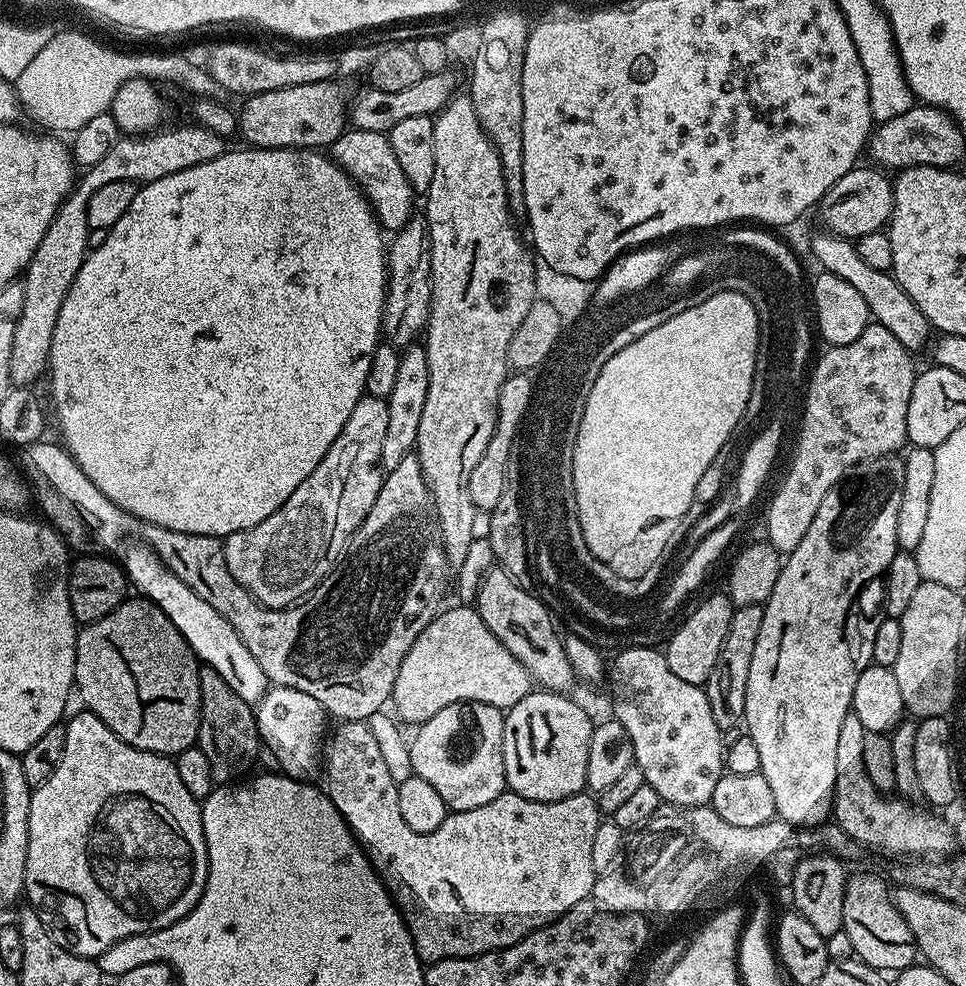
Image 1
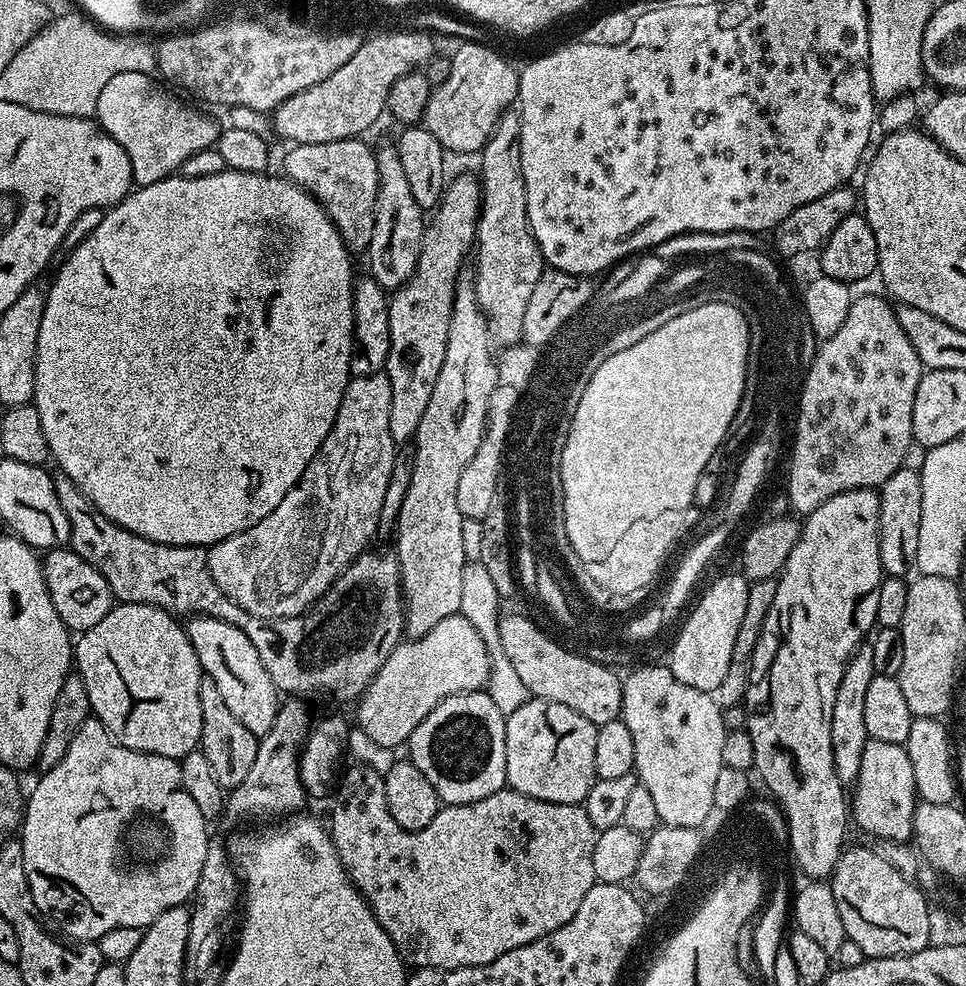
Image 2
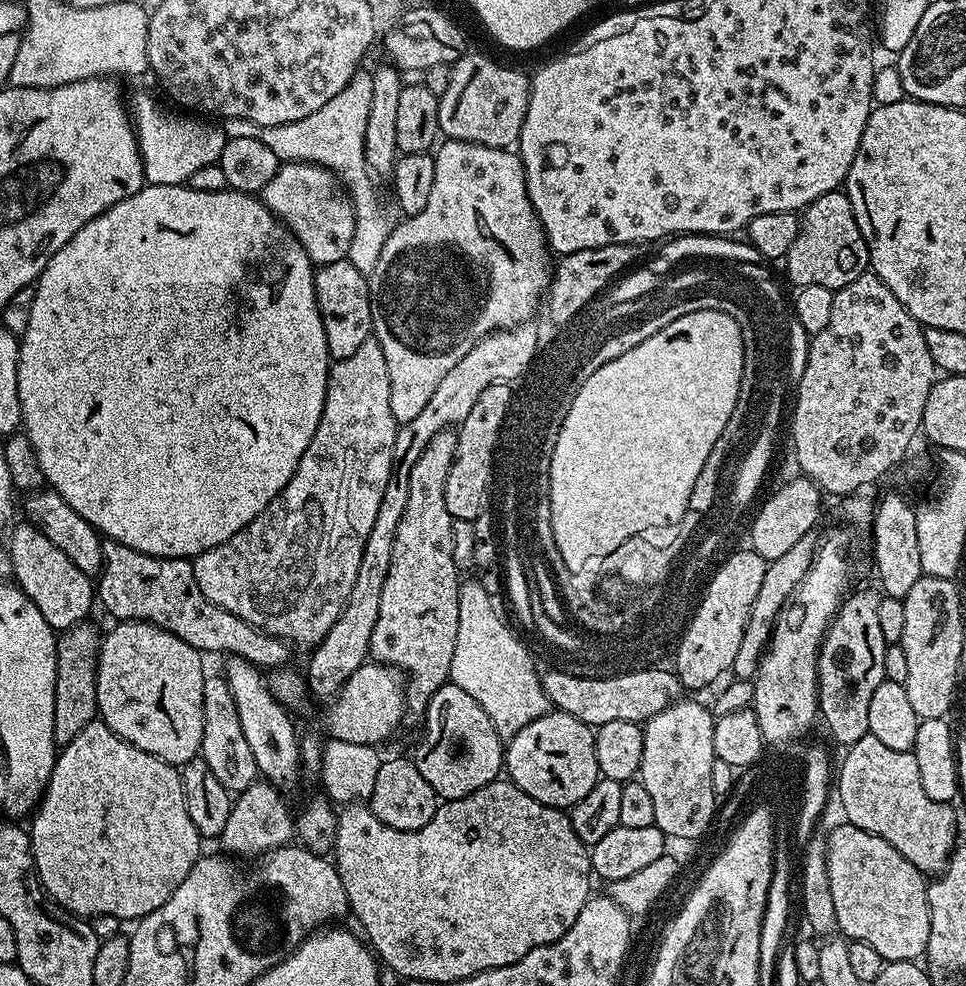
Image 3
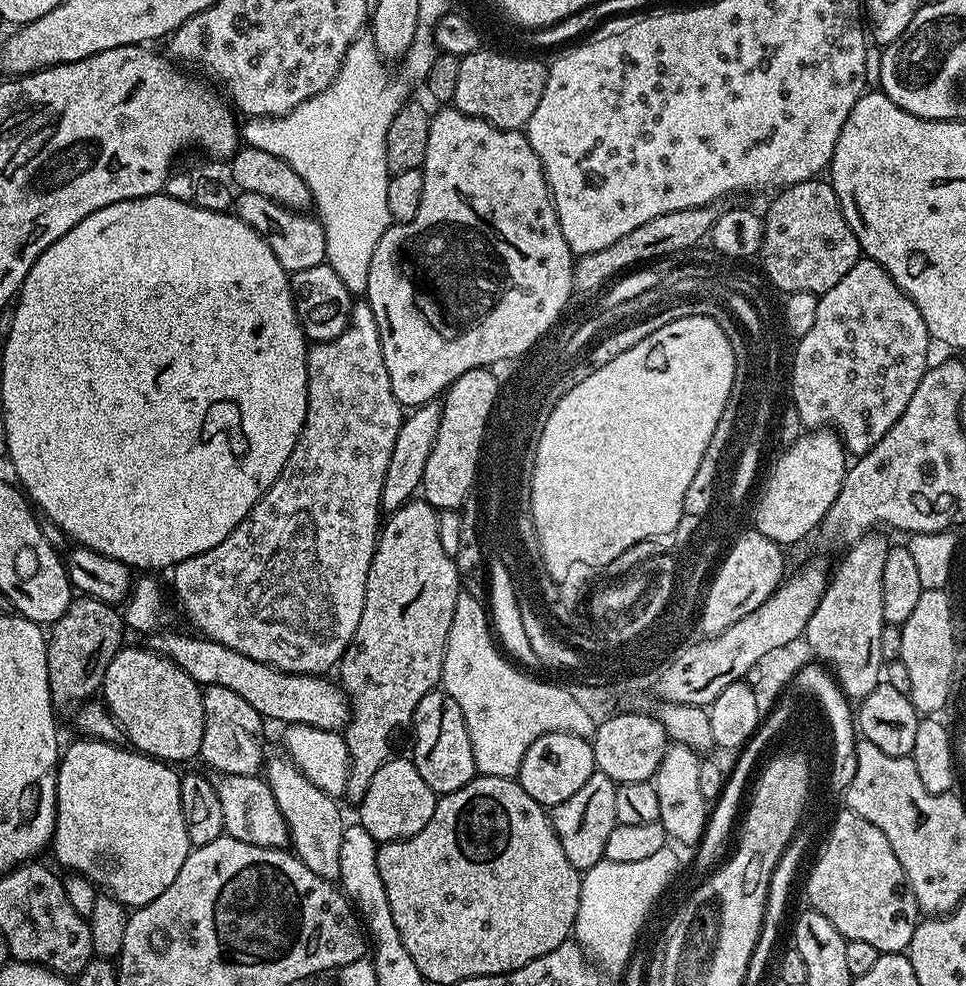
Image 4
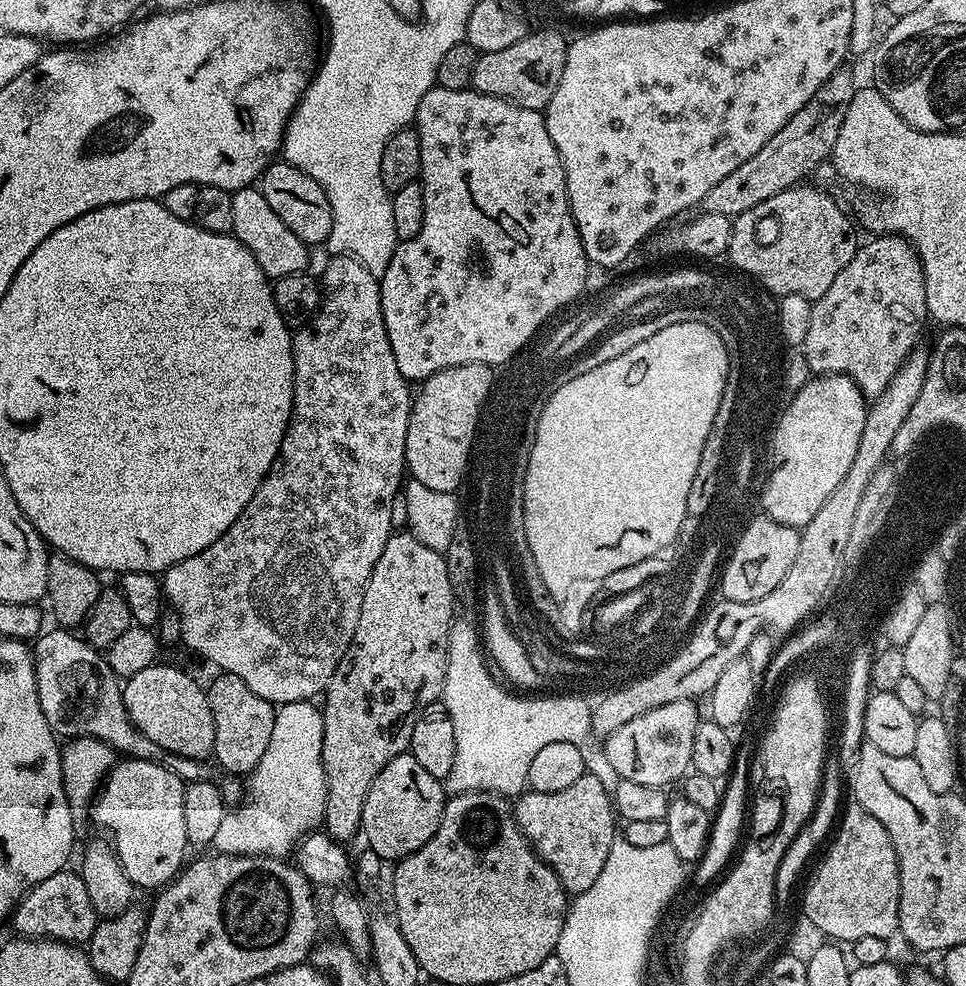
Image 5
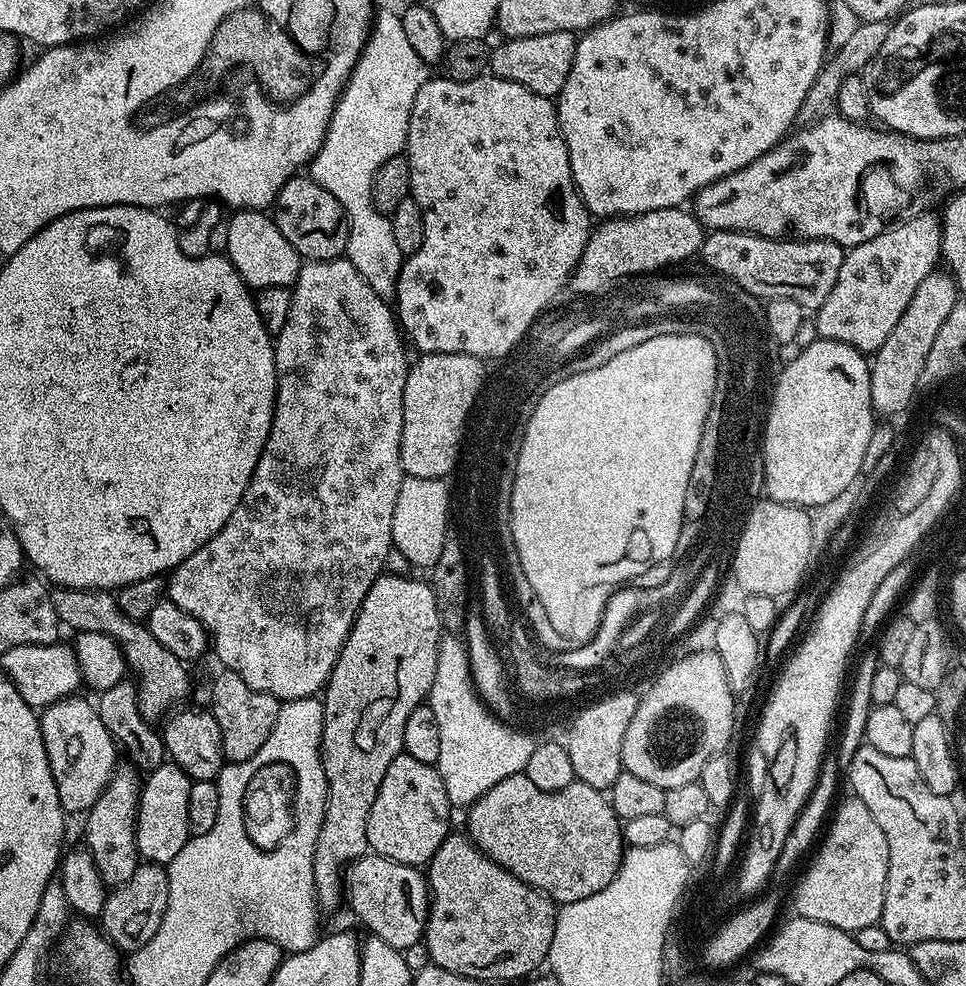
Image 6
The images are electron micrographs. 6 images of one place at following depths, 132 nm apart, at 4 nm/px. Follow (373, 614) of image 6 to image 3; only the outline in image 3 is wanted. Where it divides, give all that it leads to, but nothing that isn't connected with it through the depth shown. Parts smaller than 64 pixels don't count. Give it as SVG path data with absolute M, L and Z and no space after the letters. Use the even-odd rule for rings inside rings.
M455 431L434 434L426 450L422 450L422 458L410 470L410 495L402 522L398 522L390 572L382 585L378 620L374 622L368 647L375 663L405 668L412 675L412 681L406 684L406 700L417 710L423 709L428 698L449 683L454 642L458 638L461 581L456 580L458 569L454 566L453 518L446 510L446 474L450 472L455 449Z

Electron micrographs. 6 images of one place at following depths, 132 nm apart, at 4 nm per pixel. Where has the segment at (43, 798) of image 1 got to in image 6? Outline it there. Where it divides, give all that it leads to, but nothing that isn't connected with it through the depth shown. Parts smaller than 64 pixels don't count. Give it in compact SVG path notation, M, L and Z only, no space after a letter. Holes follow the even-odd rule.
M160 762L143 781L140 805L136 815L136 850L149 864L168 865L190 839L186 822L186 802L190 798L192 780L178 765Z

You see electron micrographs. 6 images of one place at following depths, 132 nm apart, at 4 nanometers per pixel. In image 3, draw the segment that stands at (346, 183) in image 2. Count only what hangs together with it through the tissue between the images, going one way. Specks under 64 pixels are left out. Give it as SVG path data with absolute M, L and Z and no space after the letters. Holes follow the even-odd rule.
M281 163L279 170L266 182L259 198L270 211L302 242L313 265L347 260L350 242L354 242L356 211L340 177L321 164Z

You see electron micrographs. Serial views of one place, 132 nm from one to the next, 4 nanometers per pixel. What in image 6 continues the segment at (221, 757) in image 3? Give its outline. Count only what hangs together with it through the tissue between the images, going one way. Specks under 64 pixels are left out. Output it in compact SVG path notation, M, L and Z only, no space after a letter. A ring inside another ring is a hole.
M227 670L220 673L212 680L212 705L210 711L218 722L218 730L222 730L222 750L225 761L229 764L246 762L262 750L262 742L270 738L274 730L274 722L278 722L278 710L281 701L274 699L270 694L262 694L258 690L250 690L238 674Z

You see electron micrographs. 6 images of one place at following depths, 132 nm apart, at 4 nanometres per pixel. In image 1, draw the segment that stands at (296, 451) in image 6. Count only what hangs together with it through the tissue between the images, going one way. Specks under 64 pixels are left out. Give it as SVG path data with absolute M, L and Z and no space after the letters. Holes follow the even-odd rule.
M364 395L314 474L270 518L250 526L250 530L223 537L230 574L257 602L267 608L289 607L303 600L336 567L353 532L362 526L380 493L386 475L380 466L382 441L389 415L387 399Z

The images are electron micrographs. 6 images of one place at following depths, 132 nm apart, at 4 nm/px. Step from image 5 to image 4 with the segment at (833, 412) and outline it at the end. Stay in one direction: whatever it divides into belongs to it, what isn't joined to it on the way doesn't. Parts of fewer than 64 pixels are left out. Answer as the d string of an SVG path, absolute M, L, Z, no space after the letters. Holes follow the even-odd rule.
M812 430L804 435L808 436L794 441L777 458L768 485L754 507L754 528L781 546L796 544L819 529L830 506L834 506L834 498L838 498L844 474L850 467L844 441L835 431Z

